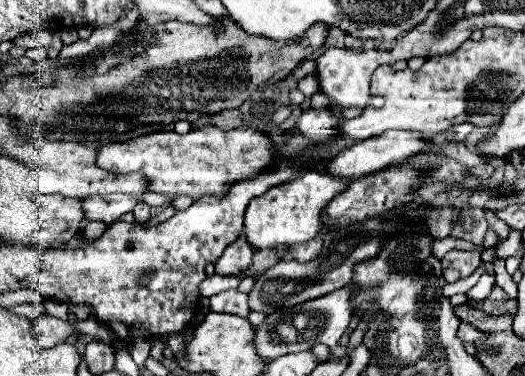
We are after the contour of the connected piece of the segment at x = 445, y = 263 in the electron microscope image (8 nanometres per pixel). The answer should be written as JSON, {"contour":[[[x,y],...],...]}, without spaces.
{"contour":[[[473,250],[448,251],[442,257],[442,277],[446,281],[458,281],[472,275],[482,263],[480,255],[482,255],[480,251]]]}

